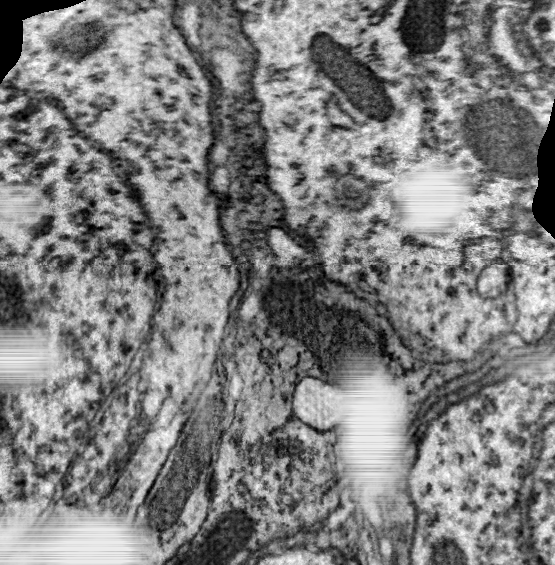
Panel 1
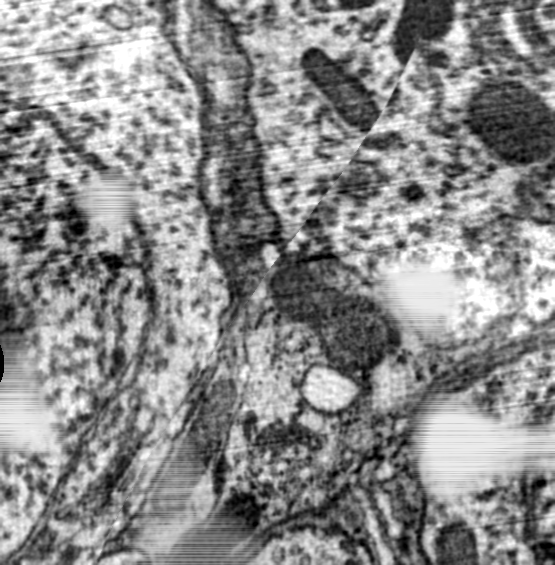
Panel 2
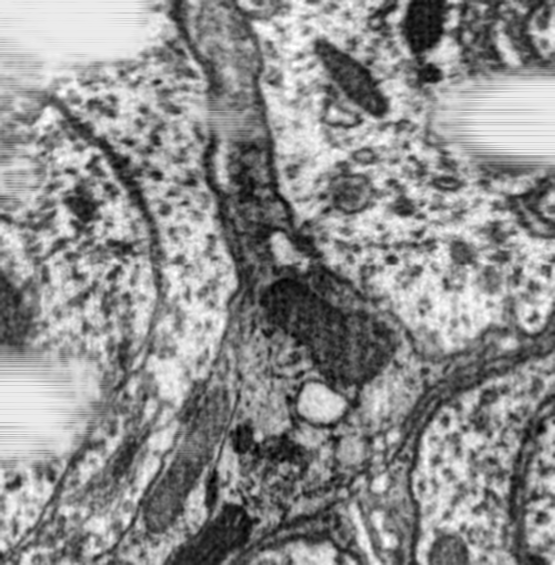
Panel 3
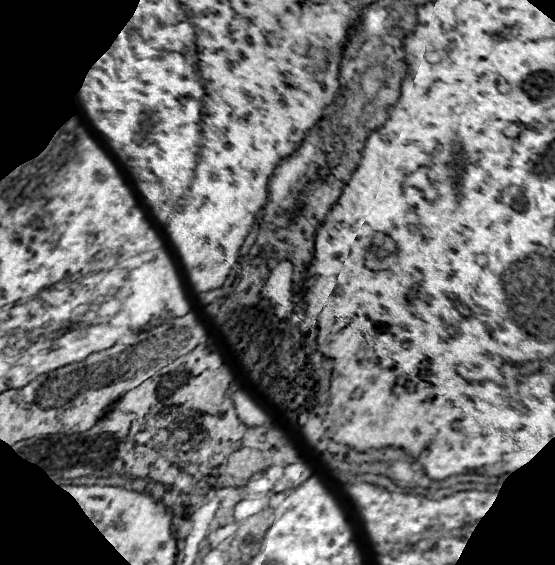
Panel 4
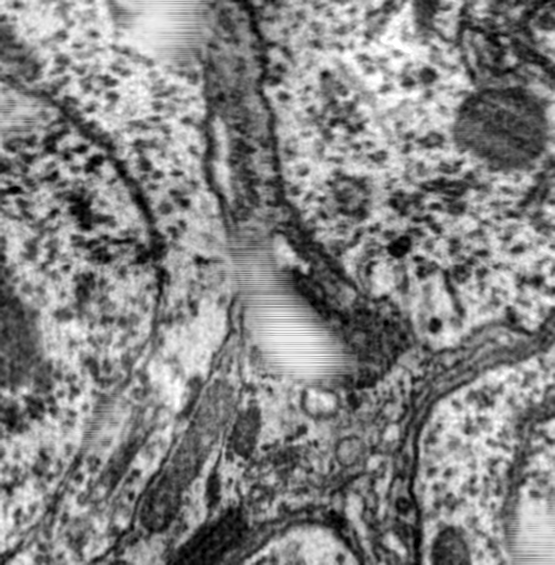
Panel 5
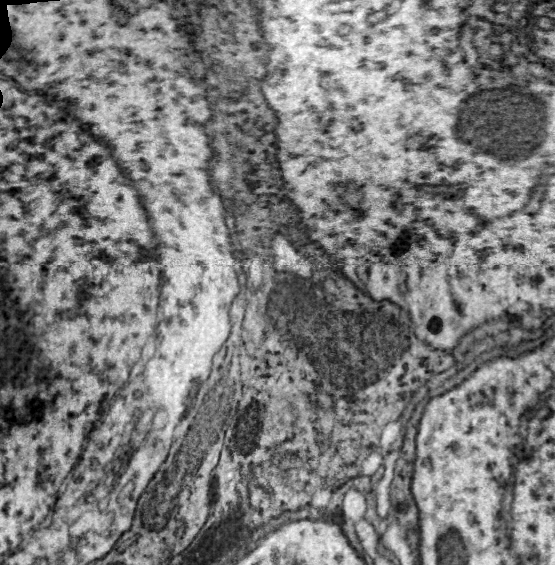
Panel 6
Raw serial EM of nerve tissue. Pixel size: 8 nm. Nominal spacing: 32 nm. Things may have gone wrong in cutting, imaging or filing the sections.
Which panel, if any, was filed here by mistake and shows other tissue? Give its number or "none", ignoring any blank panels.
none

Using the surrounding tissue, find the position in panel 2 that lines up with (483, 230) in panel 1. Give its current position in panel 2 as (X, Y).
(491, 216)

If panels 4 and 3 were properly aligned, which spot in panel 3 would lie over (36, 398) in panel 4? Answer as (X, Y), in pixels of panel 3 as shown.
(149, 526)

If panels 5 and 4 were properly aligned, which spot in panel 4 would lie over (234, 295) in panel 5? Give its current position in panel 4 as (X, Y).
(211, 289)

